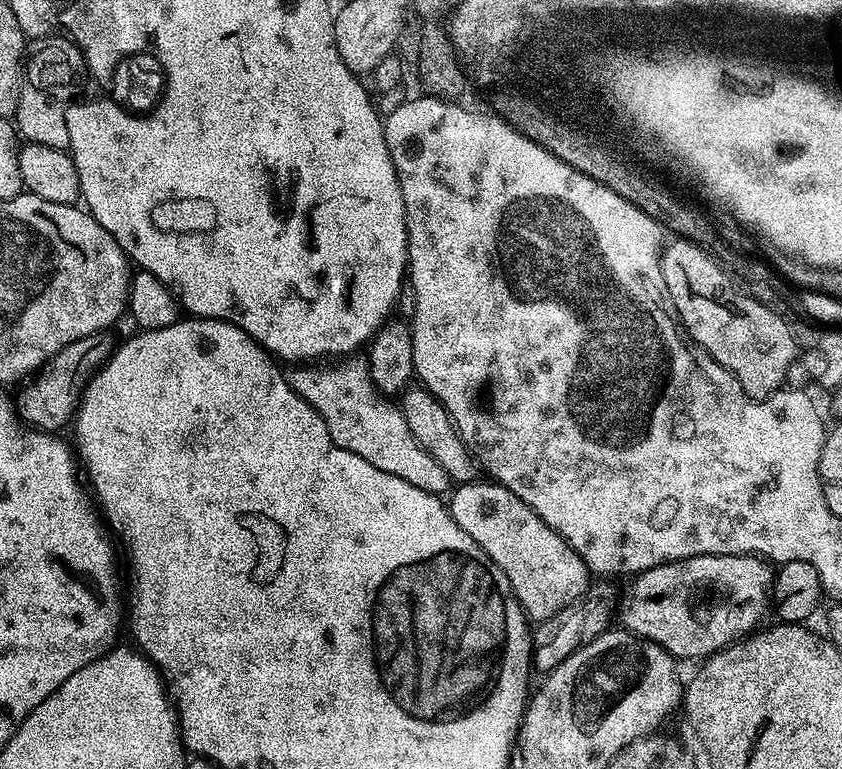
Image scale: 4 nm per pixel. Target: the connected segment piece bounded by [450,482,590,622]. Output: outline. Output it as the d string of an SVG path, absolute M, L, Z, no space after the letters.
M495 482L461 484L450 499L454 522L482 546L482 550L506 574L512 593L529 621L555 621L560 613L587 593L588 567L582 558L522 498Z

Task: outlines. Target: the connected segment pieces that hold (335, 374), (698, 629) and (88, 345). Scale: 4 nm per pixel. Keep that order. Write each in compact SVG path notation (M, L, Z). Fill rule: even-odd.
M354 354L331 364L334 365L302 364L287 373L291 388L323 418L331 441L339 449L349 450L372 466L377 466L383 473L392 473L427 493L444 493L450 486L444 468L419 446L408 430L401 407L395 401L386 401L389 399L374 386L367 357Z
M751 554L691 556L639 573L631 581L632 589L618 616L624 619L627 631L654 641L673 658L707 658L747 637L757 627L764 608L766 612L769 607L773 579L773 569Z
M105 330L90 334L86 338L78 338L78 342L70 342L70 346L58 350L55 358L49 360L45 367L31 377L32 385L24 392L24 408L22 404L23 419L31 427L53 434L59 433L59 428L64 428L67 424L69 427L78 411L85 386L114 351L112 334Z

